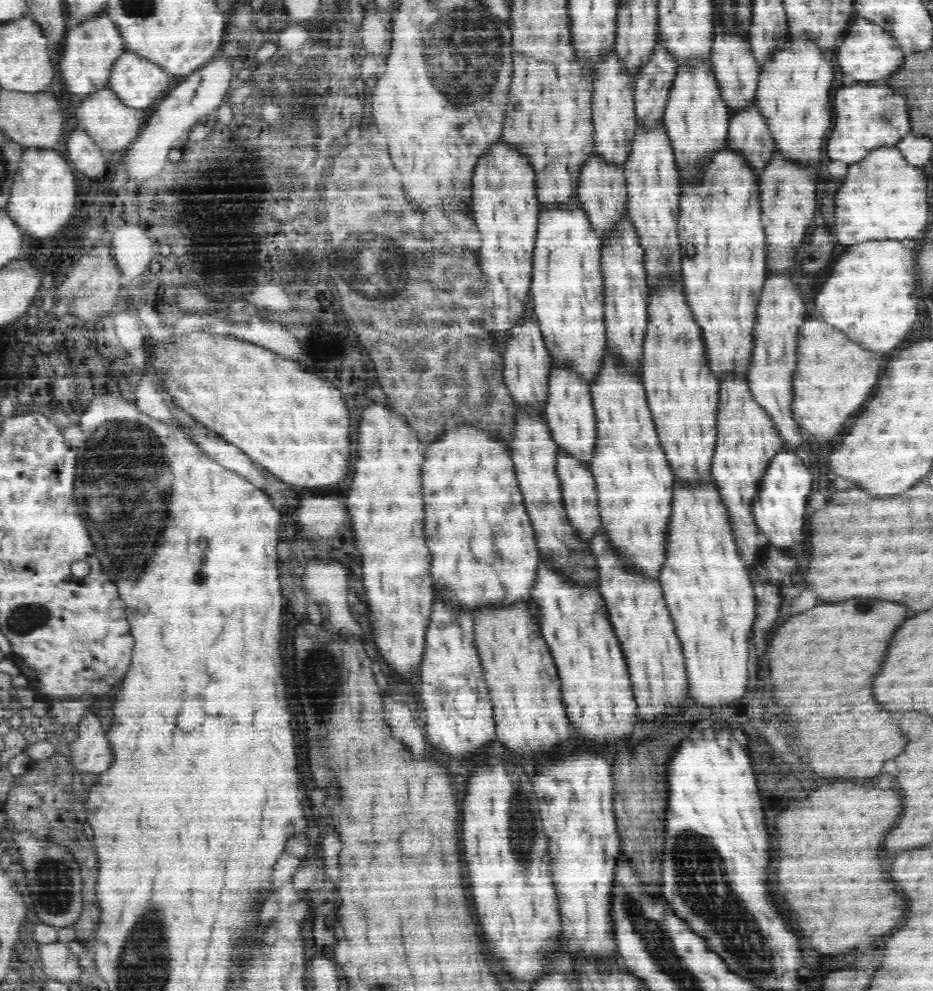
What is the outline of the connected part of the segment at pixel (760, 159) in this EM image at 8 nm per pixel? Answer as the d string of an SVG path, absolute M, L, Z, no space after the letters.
M757 100L744 111L731 115L727 142L730 150L738 151L738 155L750 163L756 176L765 171L766 164L773 156L774 139L766 119L760 113Z

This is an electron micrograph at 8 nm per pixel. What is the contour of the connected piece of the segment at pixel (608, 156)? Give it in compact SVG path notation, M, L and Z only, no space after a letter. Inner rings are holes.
M616 54L606 55L593 75L592 98L595 152L598 158L624 168L632 151L633 138L639 128L635 113L633 80L623 71L623 64Z

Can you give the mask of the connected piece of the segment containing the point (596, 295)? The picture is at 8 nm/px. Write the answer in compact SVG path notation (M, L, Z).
M580 202L569 209L548 207L540 210L538 228L533 250L533 270L531 280L532 314L538 321L546 350L550 351L551 362L566 367L580 375L588 384L600 375L607 350L605 325L605 285L601 269L601 248L598 234L590 226L590 219L582 210Z

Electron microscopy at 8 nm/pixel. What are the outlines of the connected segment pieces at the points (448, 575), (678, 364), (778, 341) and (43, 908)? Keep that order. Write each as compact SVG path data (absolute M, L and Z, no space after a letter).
M454 427L453 430L446 431L444 435L440 436L434 443L427 444L426 448L426 462L422 468L422 494L426 496L426 512L424 512L424 528L426 528L426 544L432 552L432 562L430 572L432 572L433 588L442 598L442 602L446 600L444 596L448 596L452 604L460 604L462 608L470 608L470 611L480 611L481 607L498 606L502 607L504 604L517 603L518 601L528 600L530 592L533 590L534 583L536 583L538 576L538 565L540 560L540 553L538 545L536 544L535 532L527 514L525 504L523 503L523 496L520 492L520 487L516 478L516 471L514 470L514 463L511 459L511 450L507 450L506 443L502 443L500 439L494 438L490 435L490 431L479 430L478 427Z
M666 283L664 286L658 286L657 291L649 291L649 306L648 306L648 326L645 332L645 342L643 344L643 355L641 356L640 375L643 382L643 387L646 393L647 403L652 413L653 423L660 439L662 450L666 453L668 465L674 471L675 479L680 483L704 483L711 478L711 464L713 462L714 449L717 445L717 412L719 407L719 380L716 380L716 375L710 371L710 367L706 364L706 345L704 345L702 333L698 328L698 323L695 322L694 316L691 313L690 307L686 302L686 295L683 289L683 283Z
M790 273L765 276L764 287L758 299L758 316L754 327L754 346L752 363L746 376L754 400L770 415L778 436L790 446L800 446L802 435L800 425L793 419L792 380L797 365L797 338L798 331L806 310L798 289L798 280L792 281Z
M12 833L12 844L17 852L17 863L21 864L30 904L36 912L38 922L59 928L70 927L80 916L82 908L82 879L74 855L52 841L41 841L28 833Z

